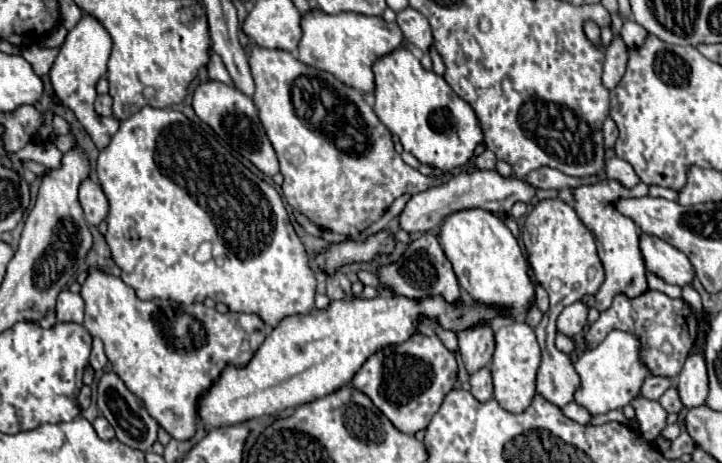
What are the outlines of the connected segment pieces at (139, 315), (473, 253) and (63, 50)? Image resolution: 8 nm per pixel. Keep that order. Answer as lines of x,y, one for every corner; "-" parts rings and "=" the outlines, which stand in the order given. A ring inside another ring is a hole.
91,267
79,295
85,301
85,321
83,327
99,337
105,345
105,355
113,365
113,371
125,381
127,389
135,393
149,415
175,439
189,439
197,429
197,399
205,393
219,373
229,365
243,367
253,353
259,349
269,329
259,315
245,313
217,313
203,303
179,305
173,301
141,301
135,297
133,289
121,281
121,277
109,275
99,267
=
479,207
455,211
443,219
439,241
453,265
459,285
471,299
477,303
509,307
511,315
529,309
535,299
535,287
527,275
527,263
521,255
521,247
501,217
=
83,13
81,21
67,33
67,37
65,37
63,45
59,47
59,53
53,61
53,67
49,71
55,95
63,101
63,105
67,105
77,115
77,119
81,121
85,131
91,135
91,139
99,151
109,145
111,135
115,135
117,127
119,127
119,121
115,121
113,117
97,115
93,109
93,103
97,99
96,84
107,72
109,53
111,53
109,33
95,17
-
93,71
97,71
97,73
93,75

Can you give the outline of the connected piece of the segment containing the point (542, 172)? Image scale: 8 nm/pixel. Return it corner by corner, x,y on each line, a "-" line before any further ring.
541,167
541,169
535,169
531,171
525,181
535,187
535,189
567,189
567,187
577,187
577,179
575,177
569,177
557,169
551,169
551,167

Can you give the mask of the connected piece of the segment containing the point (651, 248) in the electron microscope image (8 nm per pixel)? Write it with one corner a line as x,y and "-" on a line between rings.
641,233
639,247
641,247
645,267
651,273
655,273
655,275
663,277
667,283
673,283
679,287
689,285
693,281
695,271
687,259
687,255
681,253
679,249
675,249
665,239

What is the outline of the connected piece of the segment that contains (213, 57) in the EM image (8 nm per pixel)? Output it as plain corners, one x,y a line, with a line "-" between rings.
209,47
207,73
209,73
209,79
217,79
217,81
233,87
233,79
231,79
231,75
229,75
229,71
225,71
225,65
221,63
221,57
213,51
213,47

